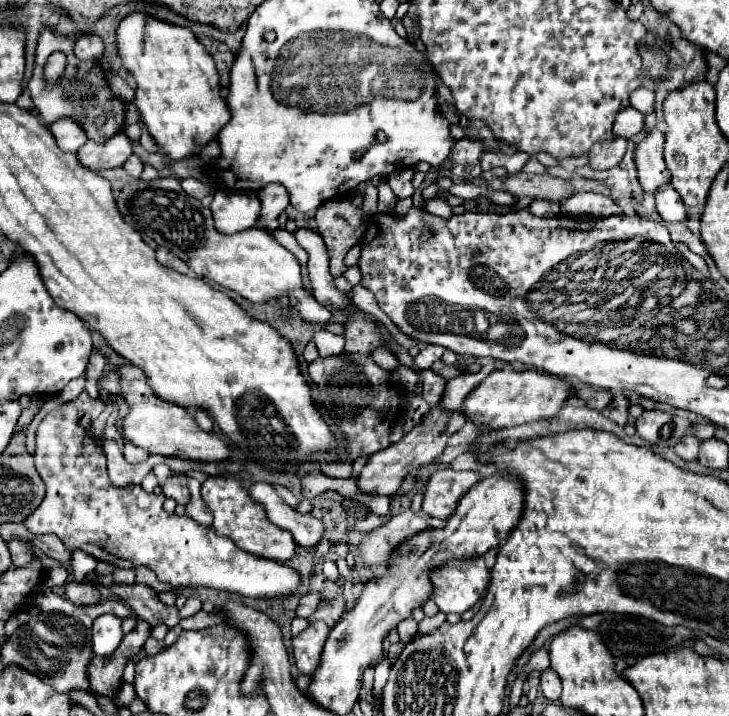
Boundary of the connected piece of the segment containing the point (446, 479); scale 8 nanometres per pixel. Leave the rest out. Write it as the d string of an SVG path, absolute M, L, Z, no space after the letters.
M452 468L438 470L424 486L422 510L434 518L446 520L462 494L466 494L480 480L478 472L456 472Z

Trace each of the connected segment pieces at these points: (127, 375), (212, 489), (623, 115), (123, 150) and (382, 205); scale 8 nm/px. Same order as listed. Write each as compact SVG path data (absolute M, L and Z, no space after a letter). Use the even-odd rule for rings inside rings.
M122 364L116 368L120 378L120 398L128 406L128 414L122 418L122 438L136 448L142 448L148 454L166 454L190 460L224 460L230 456L228 444L216 434L208 434L200 430L196 420L184 412L184 408L176 408L176 404L164 404L164 400L156 398L148 388L144 372L134 364Z
M210 476L202 484L202 500L210 508L214 522L212 530L218 536L228 536L234 540L234 544L250 554L276 560L276 562L286 562L294 558L296 554L296 542L288 530L282 530L278 526L272 526L272 522L266 518L266 512L260 504L256 504L248 492L242 488L242 484L234 478L224 478L224 476Z
M624 108L616 116L616 122L614 122L614 134L616 136L630 140L642 130L644 130L644 114L640 114L636 108Z
M118 132L104 142L88 140L84 148L78 150L78 158L90 170L102 168L118 168L124 166L128 156L132 154L132 142L124 132Z
M379 184L378 188L378 211L380 213L387 213L391 206L393 207L394 203L395 206L398 202L398 198L395 196L394 192L390 188L389 184Z

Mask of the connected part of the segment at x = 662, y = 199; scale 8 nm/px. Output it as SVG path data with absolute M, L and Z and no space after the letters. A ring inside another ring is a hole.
M672 186L660 188L660 192L656 192L654 198L656 198L656 210L666 222L680 222L680 224L688 222L686 206L680 200L680 194L676 194Z

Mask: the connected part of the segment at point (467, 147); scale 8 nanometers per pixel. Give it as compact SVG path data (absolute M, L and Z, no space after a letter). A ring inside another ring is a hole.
M460 138L460 140L454 140L454 146L450 150L450 164L452 168L448 170L450 176L466 176L466 178L476 178L480 176L480 166L478 164L472 164L468 168L468 162L478 162L482 154L482 144L480 142L470 142L468 138Z

